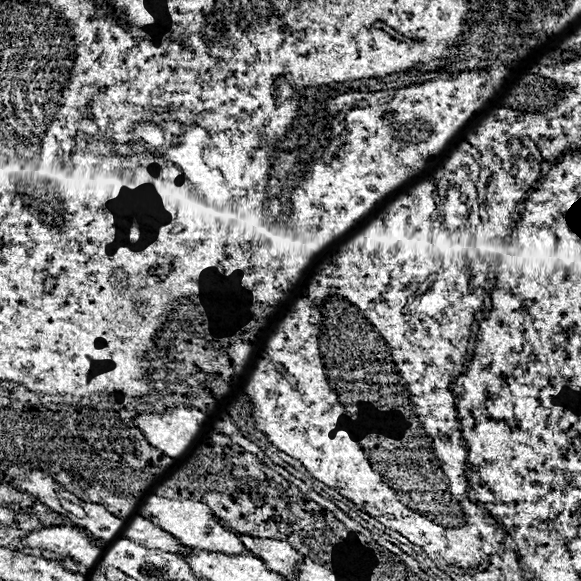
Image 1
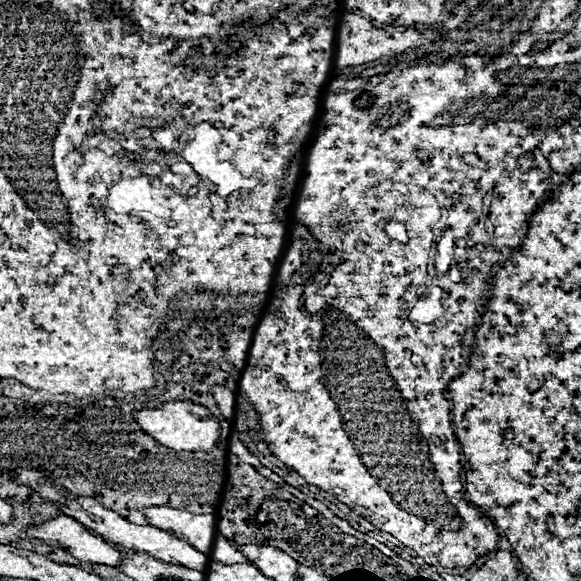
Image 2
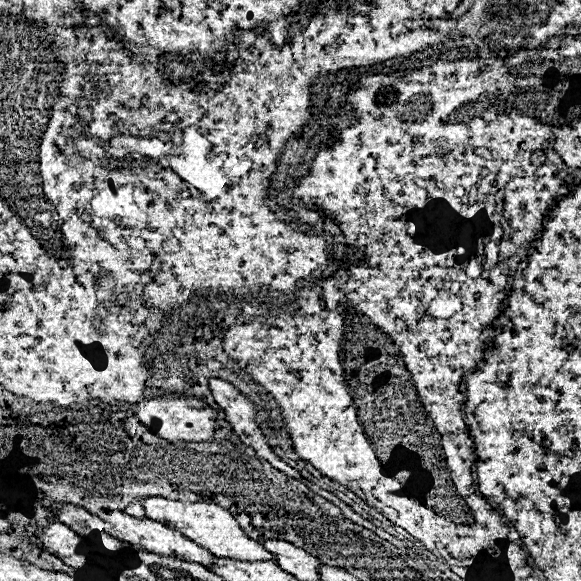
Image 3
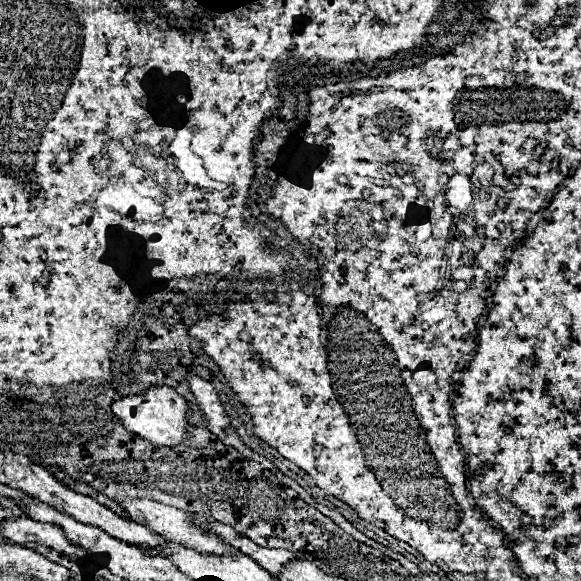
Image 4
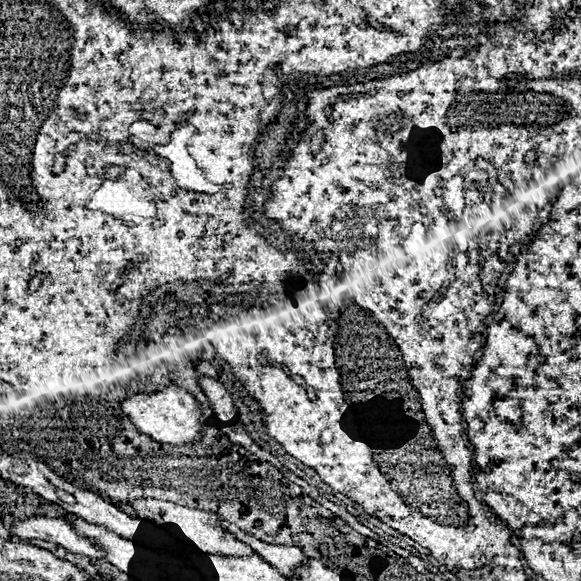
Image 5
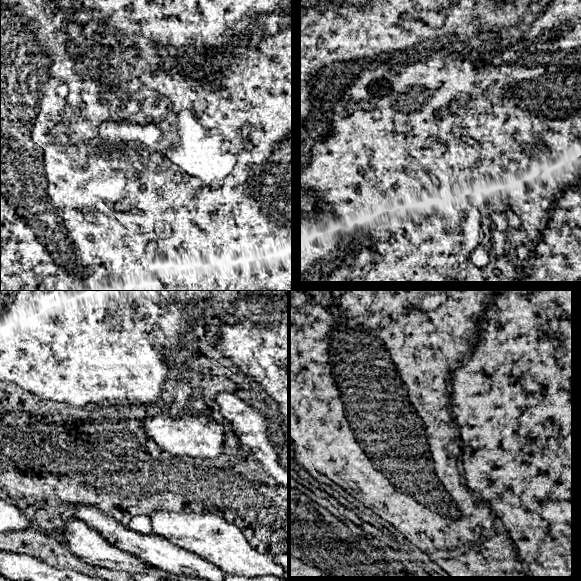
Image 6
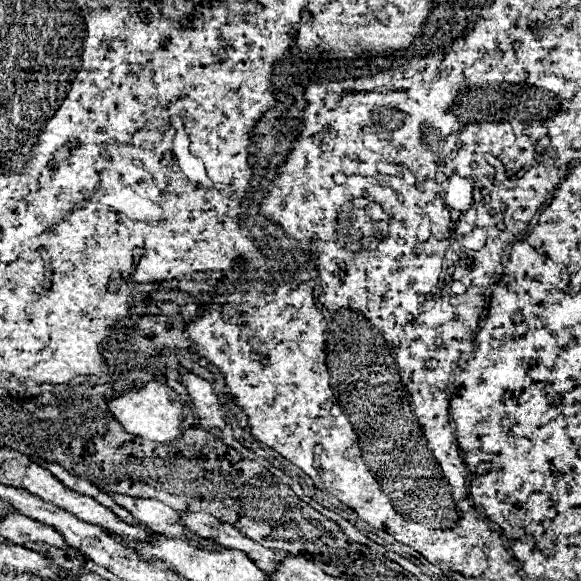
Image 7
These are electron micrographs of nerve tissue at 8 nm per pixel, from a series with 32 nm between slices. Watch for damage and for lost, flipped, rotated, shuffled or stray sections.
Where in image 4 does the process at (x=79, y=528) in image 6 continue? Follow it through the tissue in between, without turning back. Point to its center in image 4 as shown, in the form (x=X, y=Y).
(x=26, y=530)

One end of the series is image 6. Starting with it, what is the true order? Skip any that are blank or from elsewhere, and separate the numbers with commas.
6, 3, 2, 1, 5, 4, 7

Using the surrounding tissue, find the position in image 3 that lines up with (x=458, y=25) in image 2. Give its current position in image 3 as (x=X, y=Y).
(x=472, y=19)

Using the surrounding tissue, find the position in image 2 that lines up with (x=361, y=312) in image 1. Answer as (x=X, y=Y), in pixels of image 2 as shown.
(x=356, y=321)

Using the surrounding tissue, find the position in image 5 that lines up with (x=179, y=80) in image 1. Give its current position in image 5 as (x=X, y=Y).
(x=173, y=79)

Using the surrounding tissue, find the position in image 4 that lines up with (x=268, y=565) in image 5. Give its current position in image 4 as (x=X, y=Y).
(x=262, y=568)

